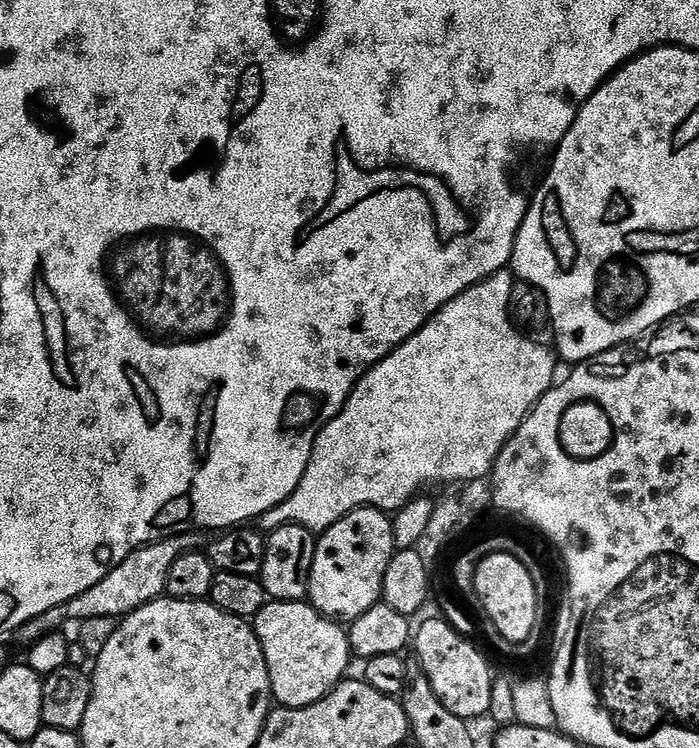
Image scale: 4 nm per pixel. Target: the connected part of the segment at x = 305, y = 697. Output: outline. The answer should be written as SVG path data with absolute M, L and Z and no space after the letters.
M272 600L264 605L254 618L256 637L266 658L270 674L272 699L281 708L305 708L318 702L327 692L331 692L341 680L349 675L348 663L354 660L352 646L347 631L339 628L335 619L323 616L308 602L294 600Z

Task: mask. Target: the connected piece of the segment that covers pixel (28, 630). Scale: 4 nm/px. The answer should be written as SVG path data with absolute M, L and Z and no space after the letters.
M192 534L172 536L169 540L160 540L156 544L147 544L144 548L137 548L123 560L120 565L104 576L102 582L96 583L90 590L71 599L62 606L54 607L38 618L31 619L17 629L16 638L31 646L51 632L63 629L68 620L83 622L90 618L114 617L117 620L129 616L134 610L146 606L151 600L161 599L165 595L170 578L170 566L182 558L182 554L193 551L197 547L197 537Z

